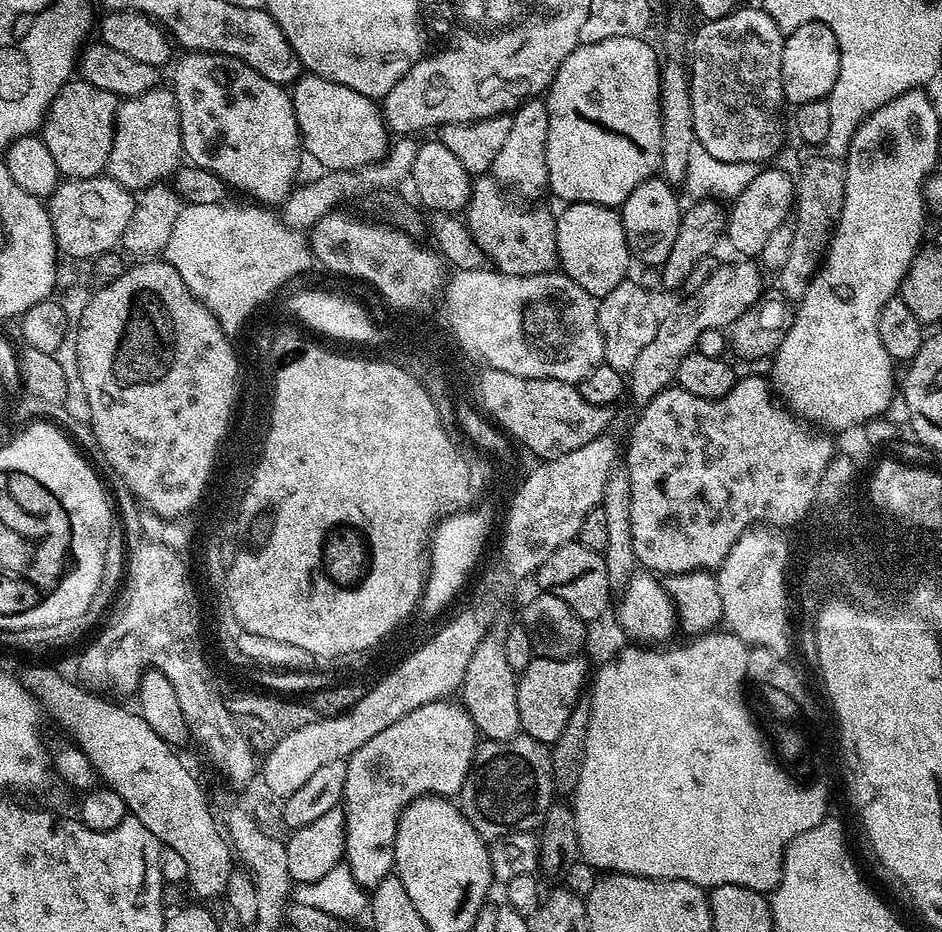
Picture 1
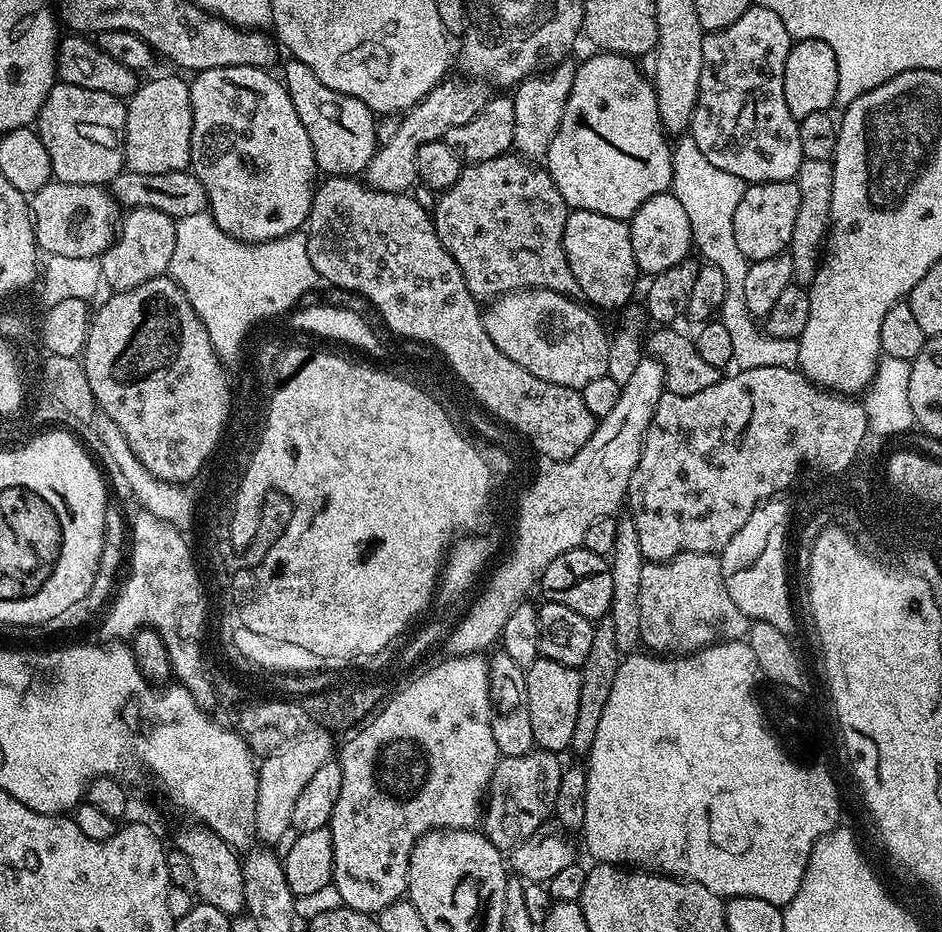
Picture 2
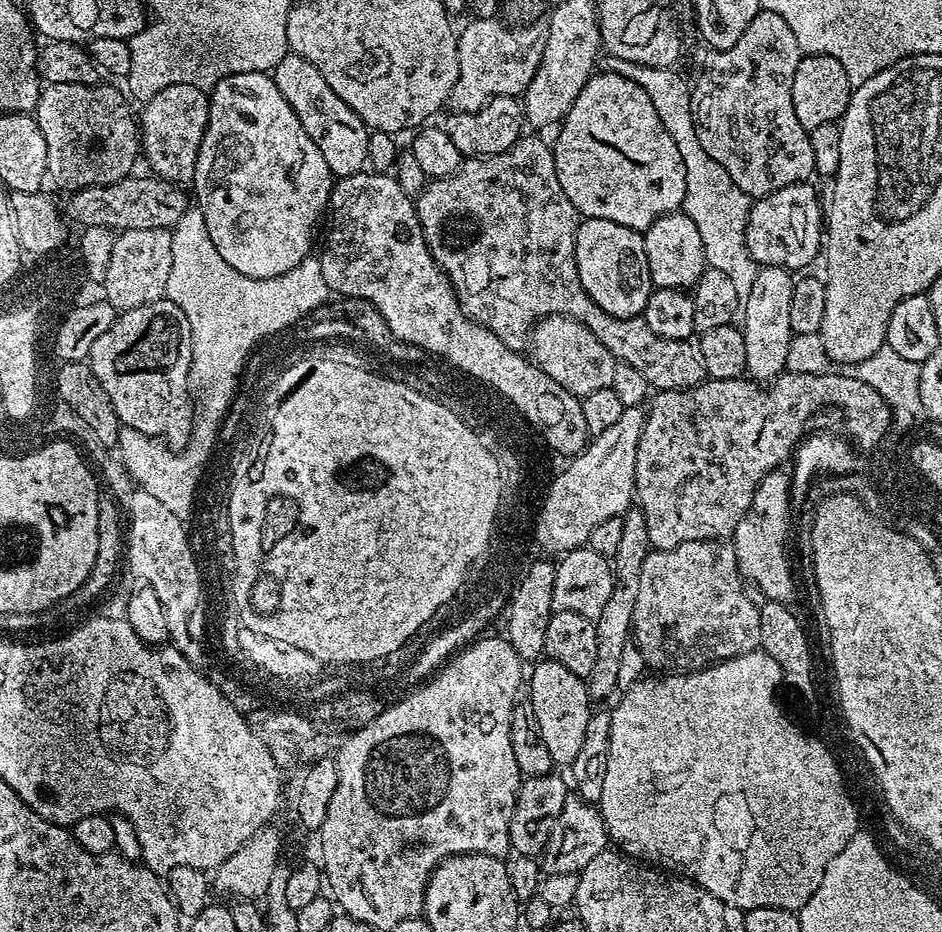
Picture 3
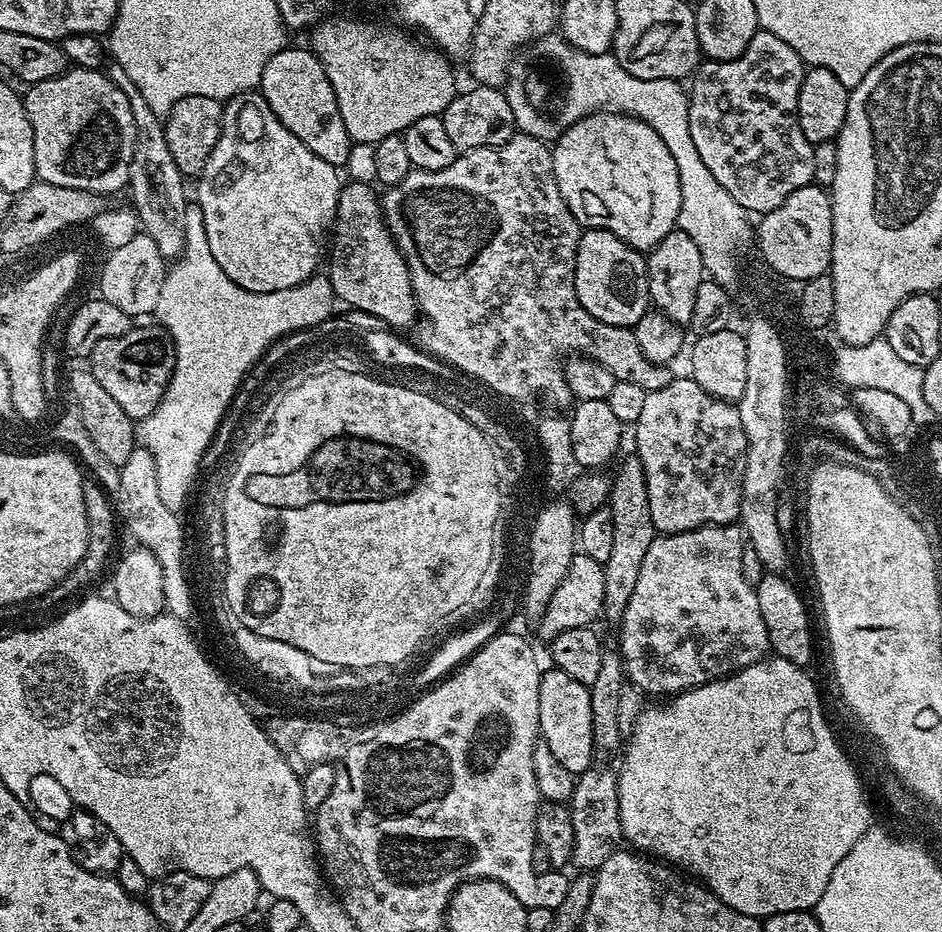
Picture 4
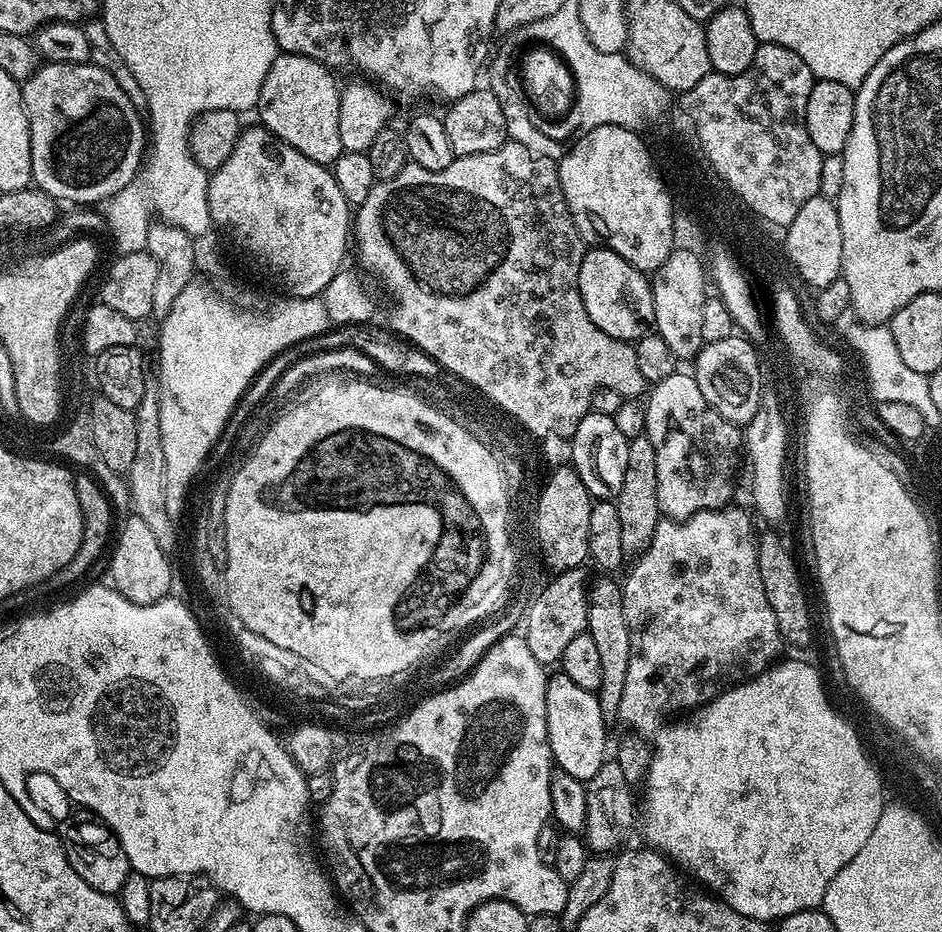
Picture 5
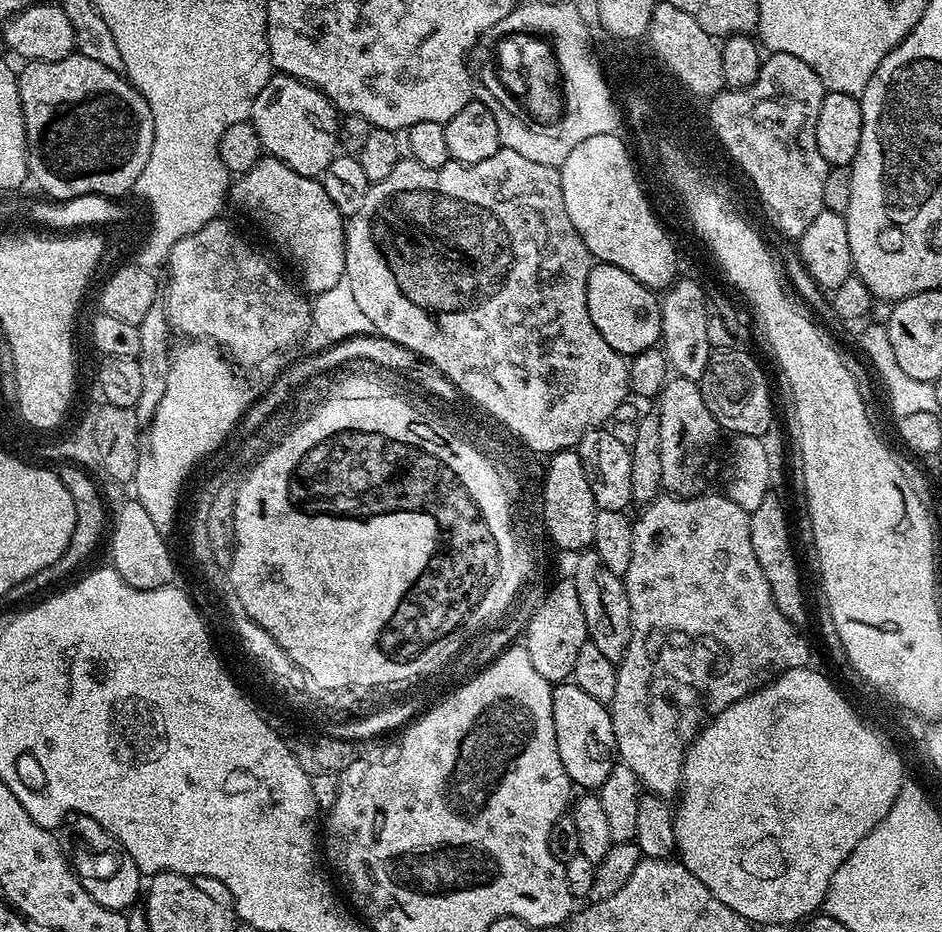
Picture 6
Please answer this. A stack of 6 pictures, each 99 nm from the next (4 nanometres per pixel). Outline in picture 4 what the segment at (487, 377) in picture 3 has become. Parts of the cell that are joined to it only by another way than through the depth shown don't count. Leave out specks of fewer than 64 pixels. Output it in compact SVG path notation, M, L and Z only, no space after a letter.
M348 182L340 189L338 206L336 207L336 218L334 231L330 236L330 255L326 260L326 275L337 301L346 302L349 309L365 311L368 314L377 315L395 330L408 328L415 320L418 320L418 309L416 307L416 295L412 289L412 275L408 269L400 248L388 232L384 222L381 201L372 193L373 189L367 184Z

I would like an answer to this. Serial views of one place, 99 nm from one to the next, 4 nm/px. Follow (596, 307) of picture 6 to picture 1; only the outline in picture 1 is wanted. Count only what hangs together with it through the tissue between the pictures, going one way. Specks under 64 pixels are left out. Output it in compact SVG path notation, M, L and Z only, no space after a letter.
M569 203L556 216L556 258L562 272L591 296L610 294L629 275L630 253L620 213L600 204Z

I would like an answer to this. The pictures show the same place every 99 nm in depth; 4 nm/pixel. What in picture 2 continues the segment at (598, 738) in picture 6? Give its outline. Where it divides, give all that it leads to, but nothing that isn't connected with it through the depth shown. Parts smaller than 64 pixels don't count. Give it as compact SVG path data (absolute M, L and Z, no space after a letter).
M541 658L527 668L524 677L526 702L530 706L530 726L534 726L535 747L545 752L567 753L572 747L574 726L578 726L578 694L582 694L580 669Z

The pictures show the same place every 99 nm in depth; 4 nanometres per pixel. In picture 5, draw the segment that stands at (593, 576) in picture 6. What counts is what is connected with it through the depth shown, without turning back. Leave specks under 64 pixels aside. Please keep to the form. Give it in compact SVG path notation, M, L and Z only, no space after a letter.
M608 574L589 583L586 591L586 631L590 638L594 638L600 665L602 665L602 682L598 689L600 706L605 721L612 722L617 719L618 709L622 702L622 686L626 682L626 666L630 666L630 630L626 626L626 614L622 610L622 588L619 583L612 581Z

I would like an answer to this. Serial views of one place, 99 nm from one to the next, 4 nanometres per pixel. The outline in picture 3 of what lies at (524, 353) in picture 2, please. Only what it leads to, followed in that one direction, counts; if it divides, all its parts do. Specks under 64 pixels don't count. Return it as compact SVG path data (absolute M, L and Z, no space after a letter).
M554 315L541 317L531 328L528 336L528 348L533 363L554 378L563 389L574 392L583 398L597 390L611 388L617 361L610 350L599 342L598 338L582 326L576 319Z

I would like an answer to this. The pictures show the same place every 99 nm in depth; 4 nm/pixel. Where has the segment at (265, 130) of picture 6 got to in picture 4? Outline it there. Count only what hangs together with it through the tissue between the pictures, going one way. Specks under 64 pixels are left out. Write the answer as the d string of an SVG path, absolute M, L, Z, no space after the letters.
M286 46L266 62L266 70L260 75L258 89L264 101L274 110L278 122L294 134L318 158L337 166L348 163L348 155L354 141L348 136L346 122L342 122L342 114L338 110L338 98L334 98L334 86L330 86L330 78L326 78L326 70L322 70L322 62L307 47L292 48Z

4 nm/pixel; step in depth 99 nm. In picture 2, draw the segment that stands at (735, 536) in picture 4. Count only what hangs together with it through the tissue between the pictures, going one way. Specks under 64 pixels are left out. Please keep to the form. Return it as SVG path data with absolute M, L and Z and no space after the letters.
M679 552L672 560L645 562L642 566L640 609L642 610L640 639L643 647L656 654L671 654L673 657L701 652L703 648L725 640L744 640L750 627L748 616L742 614L738 606L734 606L734 598L730 598L730 590L726 590L720 556L710 552L706 554Z

